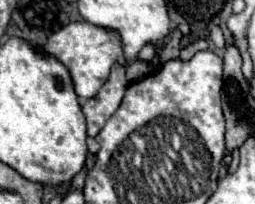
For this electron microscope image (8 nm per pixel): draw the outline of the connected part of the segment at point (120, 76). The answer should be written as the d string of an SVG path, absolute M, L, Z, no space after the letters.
M116 64L110 72L110 78L100 88L100 92L82 106L84 116L86 116L86 124L88 124L88 136L94 138L102 130L106 120L118 110L118 106L124 98L126 86L128 86L126 68Z

